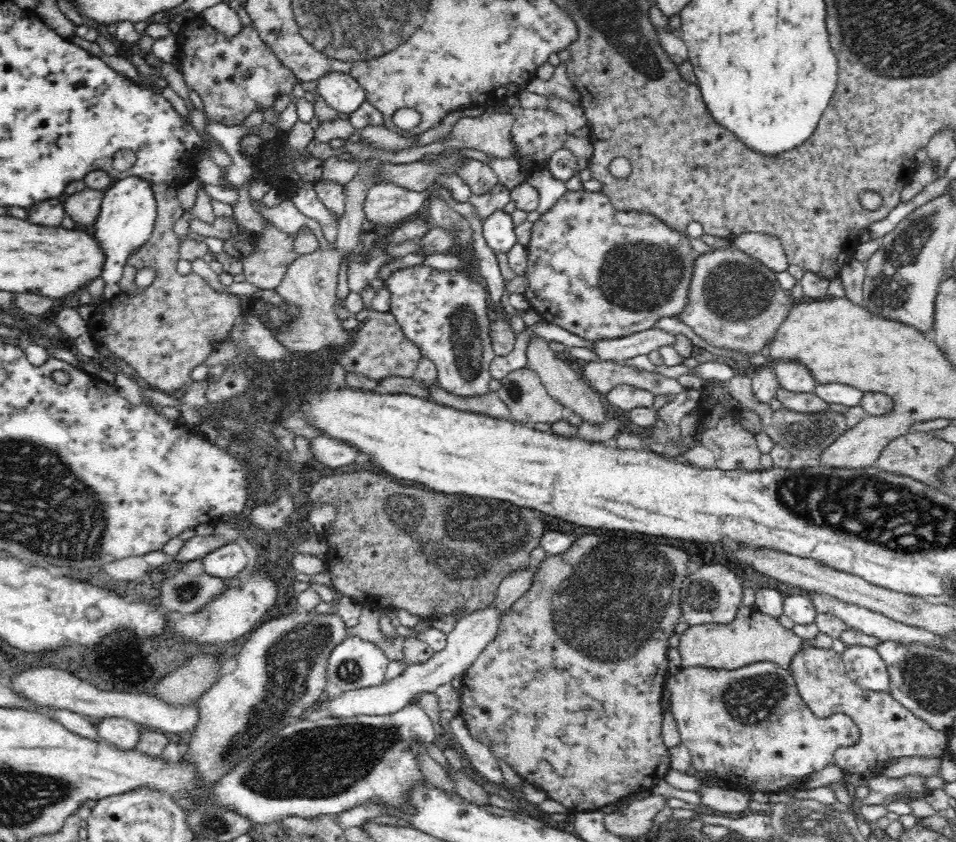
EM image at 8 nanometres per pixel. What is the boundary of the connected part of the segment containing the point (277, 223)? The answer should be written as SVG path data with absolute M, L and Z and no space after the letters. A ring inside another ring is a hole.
M250 198L252 207L256 212L260 213L264 219L272 223L274 227L281 230L282 233L288 235L296 234L301 227L307 226L316 236L319 242L319 250L325 250L329 247L329 243L325 240L321 225L315 218L309 218L302 214L289 198L283 200L278 206L264 207L260 205L260 200L253 201Z

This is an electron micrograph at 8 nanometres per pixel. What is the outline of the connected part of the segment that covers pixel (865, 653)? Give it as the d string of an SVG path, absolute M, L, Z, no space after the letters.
M847 646L841 654L848 676L866 690L888 692L889 672L876 649L868 646Z

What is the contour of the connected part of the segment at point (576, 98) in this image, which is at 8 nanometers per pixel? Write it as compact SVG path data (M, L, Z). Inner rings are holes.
M566 63L555 66L550 80L540 80L536 76L525 87L527 91L544 96L545 98L560 97L570 101L574 106L581 106L581 96L573 82L568 78Z

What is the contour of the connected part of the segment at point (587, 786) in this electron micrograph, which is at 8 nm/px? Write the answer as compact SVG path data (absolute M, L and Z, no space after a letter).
M602 534L602 536L580 536L577 540L572 543L570 548L567 548L562 554L549 555L545 560L537 562L537 569L534 575L534 583L532 588L526 592L513 606L511 611L506 615L502 615L501 622L498 628L497 635L494 640L484 648L484 651L478 656L478 659L470 666L466 668L466 672L463 675L461 682L461 710L460 716L465 721L467 728L470 730L471 735L481 744L486 745L492 755L497 759L502 759L509 764L509 767L525 779L530 784L542 789L545 797L549 797L560 804L563 804L566 808L573 811L596 811L600 810L601 807L609 805L610 803L616 803L624 799L628 794L637 793L640 791L651 790L660 780L664 779L666 773L671 769L670 767L670 754L668 753L669 748L664 744L662 739L661 729L663 726L663 710L662 710L662 688L664 682L667 681L668 670L667 669L667 657L669 644L667 643L668 638L675 632L676 624L682 621L682 608L681 608L681 591L684 580L688 577L688 554L678 550L678 548L672 548L672 546L666 546L666 544L658 544L658 542L648 542L644 536L640 534L630 534L630 536L620 536L620 534Z

